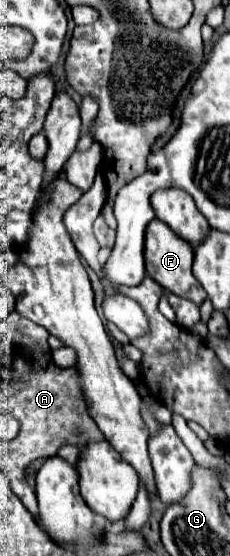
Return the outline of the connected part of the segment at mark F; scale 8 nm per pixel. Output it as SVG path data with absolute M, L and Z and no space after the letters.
M153 219L149 223L147 235L145 235L145 267L147 267L147 273L161 287L165 287L169 293L201 305L207 299L207 293L203 291L203 287L199 287L199 281L193 277L191 263L193 263L193 247L187 241L183 241L181 237L177 237L167 225L163 225L163 221Z

